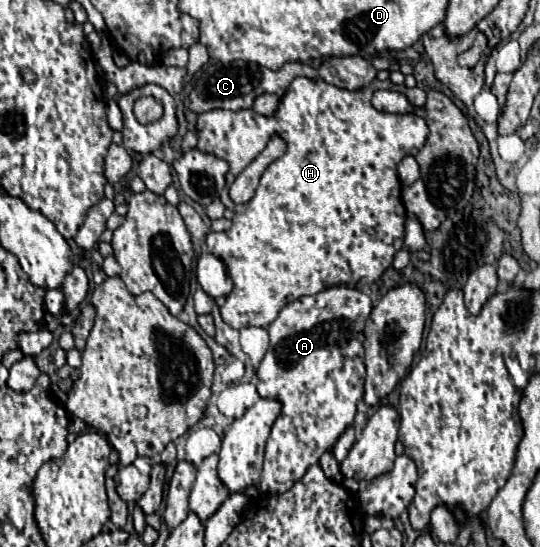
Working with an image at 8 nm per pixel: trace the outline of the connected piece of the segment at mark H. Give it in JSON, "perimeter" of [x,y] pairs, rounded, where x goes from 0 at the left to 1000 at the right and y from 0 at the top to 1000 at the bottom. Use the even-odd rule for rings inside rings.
{"perimeter":[[[548,141],[530,174],[522,177],[519,199],[504,214],[478,210],[467,199],[400,199],[367,210],[363,272],[400,283],[426,302],[407,367],[419,375],[419,382],[433,386],[430,415],[411,426],[385,426],[381,448],[389,463],[415,473],[422,503],[433,517],[430,532],[415,547],[415,558],[407,561],[415,590],[422,590],[430,601],[448,601],[459,594],[496,598],[511,583],[519,565],[537,550],[556,547],[563,539],[585,539],[619,521],[644,521],[659,528],[670,521],[689,521],[726,484],[733,459],[741,459],[741,452],[748,448],[752,408],[744,335],[733,302],[752,283],[770,283],[778,269],[785,269],[793,250],[793,229],[770,207],[733,210],[696,203],[685,181],[693,166],[704,163],[737,166],[752,174],[752,181],[767,196],[781,196],[789,188],[785,163],[756,163],[752,155],[730,155],[719,144],[693,144],[670,166],[641,166],[607,155],[596,144],[578,148],[570,141]],[[507,243],[515,243],[533,265],[526,287],[496,302],[496,309],[481,324],[481,338],[470,360],[452,375],[437,375],[422,356],[430,331],[481,283],[481,276],[493,269],[496,254]]]}

